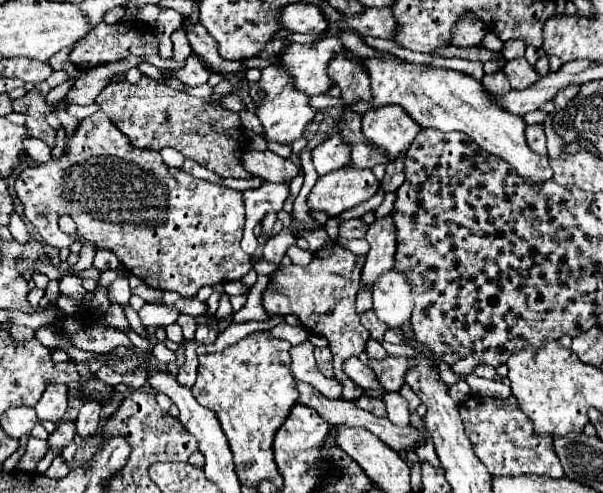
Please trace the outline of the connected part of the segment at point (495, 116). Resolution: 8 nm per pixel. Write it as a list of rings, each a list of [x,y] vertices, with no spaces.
[[[370,57],[366,61],[366,69],[370,73],[372,81],[372,101],[368,103],[352,103],[346,105],[340,99],[328,97],[328,95],[312,95],[308,101],[314,109],[326,109],[326,107],[350,107],[352,111],[366,113],[368,109],[382,107],[382,105],[400,105],[420,127],[434,127],[440,131],[462,131],[468,137],[472,137],[484,151],[498,155],[506,159],[518,175],[524,179],[542,183],[552,177],[552,167],[548,157],[536,155],[528,145],[524,137],[524,119],[518,115],[512,115],[498,105],[494,105],[484,89],[482,83],[478,83],[474,77],[452,71],[452,69],[442,69],[442,67],[424,67],[420,69],[418,65],[412,63],[400,63],[400,59],[376,59]]]

